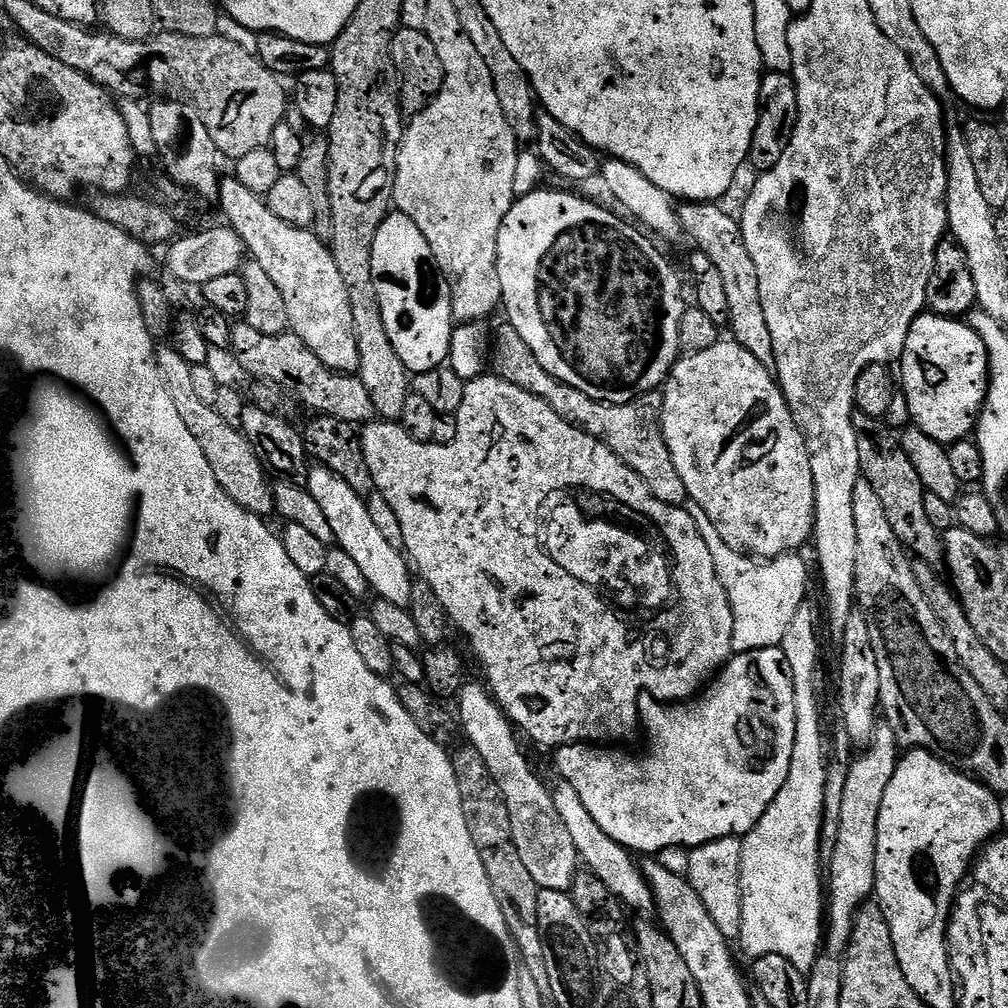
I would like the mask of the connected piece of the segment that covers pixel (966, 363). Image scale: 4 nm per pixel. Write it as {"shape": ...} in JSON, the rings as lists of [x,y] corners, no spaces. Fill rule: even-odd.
{"shape":[[[921,314],[910,326],[904,352],[898,361],[898,384],[909,403],[911,423],[939,444],[953,444],[973,435],[988,393],[988,351],[978,334],[963,319]]]}

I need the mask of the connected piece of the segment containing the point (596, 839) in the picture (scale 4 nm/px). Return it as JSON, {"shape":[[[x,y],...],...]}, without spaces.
{"shape":[[[556,782],[556,785],[551,785],[550,791],[554,806],[557,807],[558,814],[565,823],[566,831],[570,834],[571,841],[574,842],[583,867],[604,883],[609,897],[616,899],[617,896],[626,907],[640,912],[636,914],[648,914],[644,913],[648,911],[651,913],[654,908],[651,889],[648,887],[641,869],[638,866],[636,868],[632,862],[633,853],[618,842],[614,842],[614,838],[610,838],[610,834],[606,834],[602,830],[602,826],[598,826],[598,822],[594,822],[594,818],[590,818],[590,810],[586,810],[586,806],[582,806],[582,798],[578,798],[578,794],[572,786]]]}

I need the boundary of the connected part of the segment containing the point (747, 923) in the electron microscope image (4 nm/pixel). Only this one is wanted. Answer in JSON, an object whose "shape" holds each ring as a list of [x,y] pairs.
{"shape":[[[806,598],[798,606],[790,626],[786,626],[782,645],[788,663],[788,672],[794,682],[794,710],[796,733],[794,734],[794,758],[790,758],[790,774],[778,790],[778,798],[770,802],[766,814],[742,840],[740,863],[740,897],[742,898],[742,922],[738,947],[748,958],[778,954],[786,958],[800,972],[812,971],[817,956],[822,952],[822,929],[826,924],[826,892],[822,887],[822,857],[820,855],[820,826],[824,820],[825,775],[830,763],[826,755],[826,732],[820,729],[820,704],[816,701],[816,663],[820,660],[820,642],[816,638],[816,612],[811,599]]]}

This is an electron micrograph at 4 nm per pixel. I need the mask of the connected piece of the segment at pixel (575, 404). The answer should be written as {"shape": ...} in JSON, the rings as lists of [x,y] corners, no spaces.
{"shape":[[[501,323],[502,326],[496,333],[490,336],[490,368],[495,375],[500,376],[506,382],[534,394],[542,402],[554,410],[566,422],[573,424],[575,428],[582,428],[590,433],[595,440],[603,444],[654,494],[658,502],[666,502],[677,506],[689,503],[686,486],[682,486],[682,478],[678,478],[678,469],[674,466],[674,458],[666,446],[664,431],[660,425],[660,411],[664,401],[663,391],[645,392],[643,396],[635,396],[625,404],[607,404],[604,400],[592,400],[582,390],[574,390],[574,386],[566,386],[558,378],[546,370],[542,370],[542,364],[538,358],[534,358],[534,352],[526,342],[522,342],[522,334],[514,330],[510,323]]]}

